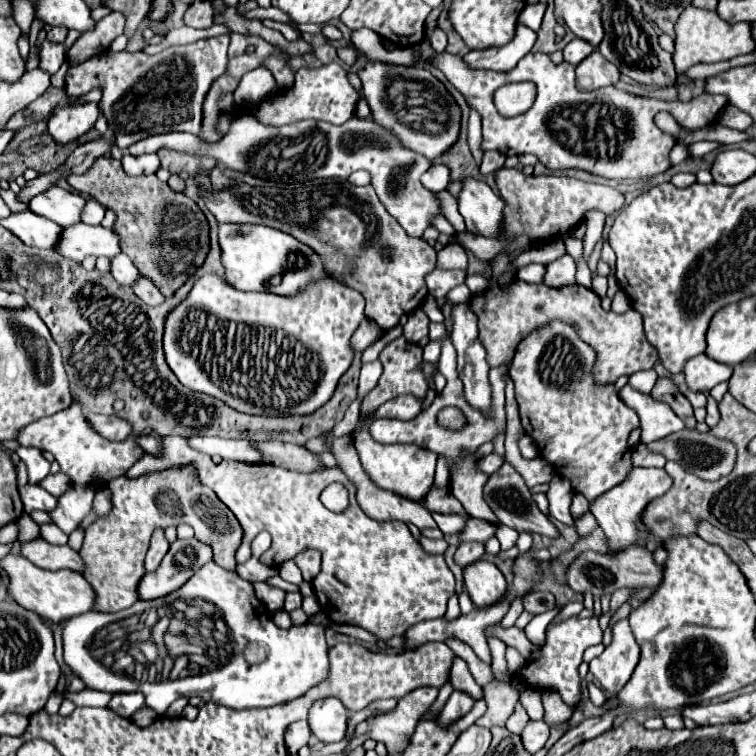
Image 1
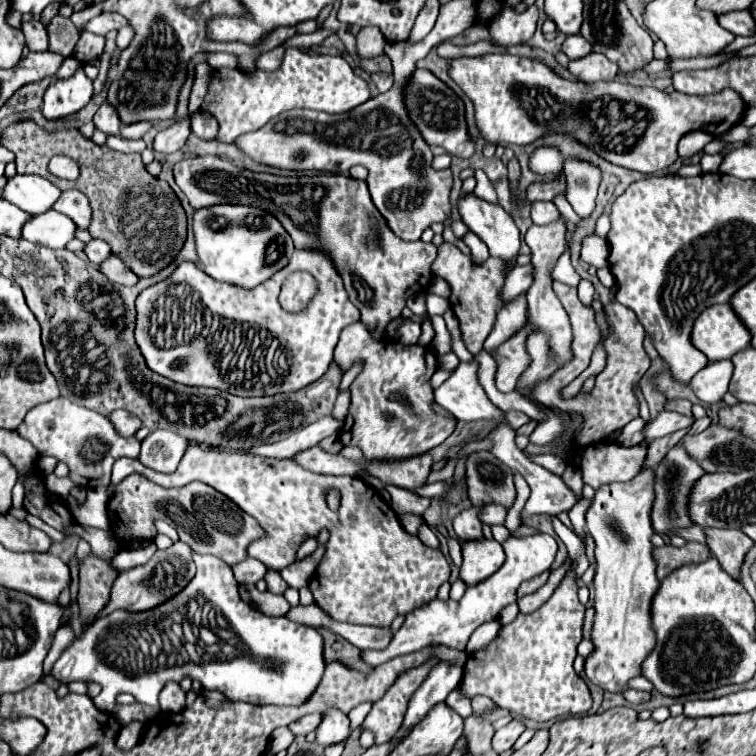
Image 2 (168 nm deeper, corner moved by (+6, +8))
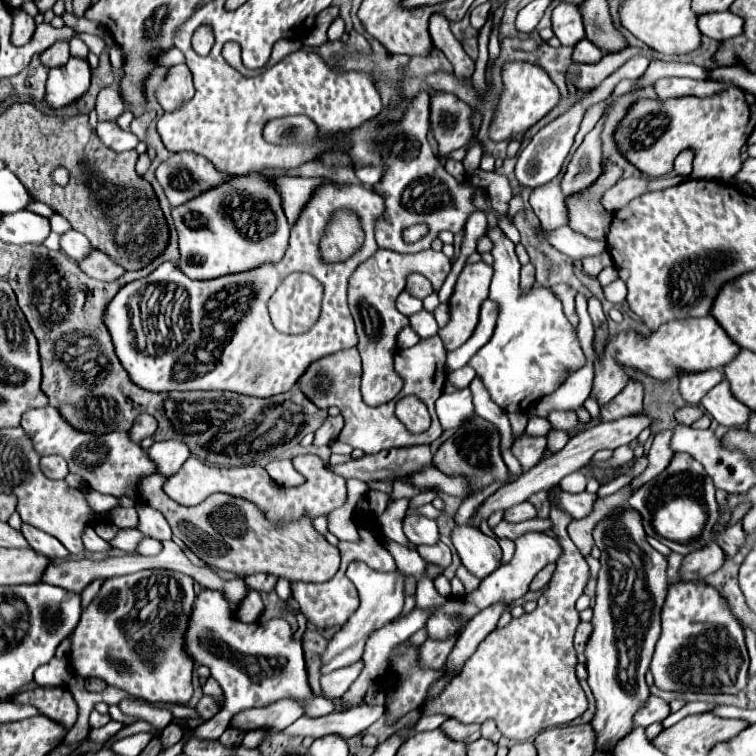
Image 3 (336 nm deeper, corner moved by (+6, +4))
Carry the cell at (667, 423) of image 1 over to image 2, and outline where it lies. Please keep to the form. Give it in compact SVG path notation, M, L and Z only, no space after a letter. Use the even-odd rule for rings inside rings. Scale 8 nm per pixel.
M661 412L651 424L645 426L643 434L645 434L645 440L651 442L655 438L663 438L663 436L669 436L677 430L683 430L683 428L689 428L691 424L695 422L695 418L687 418L687 416L681 416L677 412Z

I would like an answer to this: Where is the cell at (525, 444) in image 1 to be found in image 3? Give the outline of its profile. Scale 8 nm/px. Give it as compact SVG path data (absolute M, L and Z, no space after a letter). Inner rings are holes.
M580 471L573 472L561 480L559 485L563 490L572 494L583 492L586 489L588 478Z

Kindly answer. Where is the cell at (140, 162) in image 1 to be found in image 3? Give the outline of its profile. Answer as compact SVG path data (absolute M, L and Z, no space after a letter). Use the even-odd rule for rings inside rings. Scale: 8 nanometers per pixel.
M99 122L97 136L109 150L115 150L115 152L133 150L139 144L139 140L133 132L125 132L125 130L117 128L115 122Z

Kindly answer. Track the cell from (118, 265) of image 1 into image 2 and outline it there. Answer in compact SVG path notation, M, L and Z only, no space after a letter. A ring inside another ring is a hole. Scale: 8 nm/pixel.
M91 240L85 244L85 250L87 258L93 262L93 264L101 264L109 254L111 254L111 248L109 244L105 244L103 240Z

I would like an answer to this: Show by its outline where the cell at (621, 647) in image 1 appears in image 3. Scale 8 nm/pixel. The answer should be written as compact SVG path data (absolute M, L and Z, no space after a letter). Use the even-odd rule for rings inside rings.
M623 508L621 510L621 516L623 516L623 536L619 536L619 514L609 514L605 516L603 520L597 522L595 530L593 530L593 538L595 538L595 546L601 550L601 570L599 570L599 576L597 576L597 596L595 596L595 606L593 606L593 618L591 618L591 626L593 626L593 632L585 644L585 658L587 658L587 672L589 672L589 686L593 690L593 696L597 700L597 712L591 720L591 726L595 728L597 732L597 746L605 744L605 742L611 742L611 752L613 752L613 746L619 738L623 738L631 728L633 728L633 716L635 712L641 708L641 704L647 700L649 696L649 686L645 682L645 674L649 670L649 664L651 664L651 656L655 652L655 642L659 640L659 632L661 632L661 620L659 620L659 614L661 614L661 608L663 608L663 602L665 602L665 596L667 596L667 558L663 554L659 554L649 542L647 542L647 536L643 532L643 524L641 524L641 516L637 514L637 510L633 508Z

